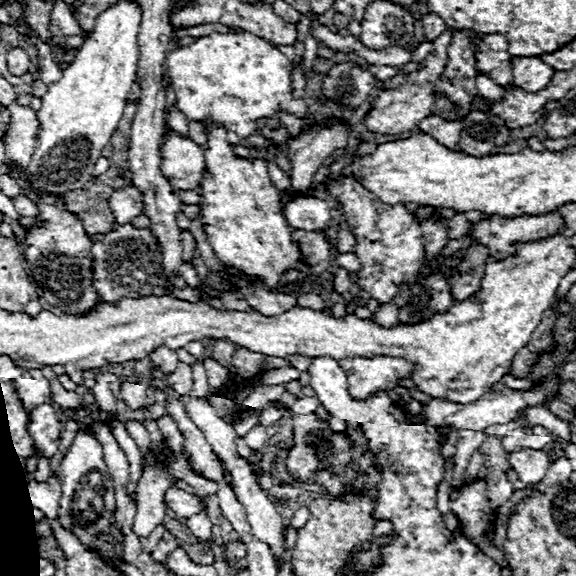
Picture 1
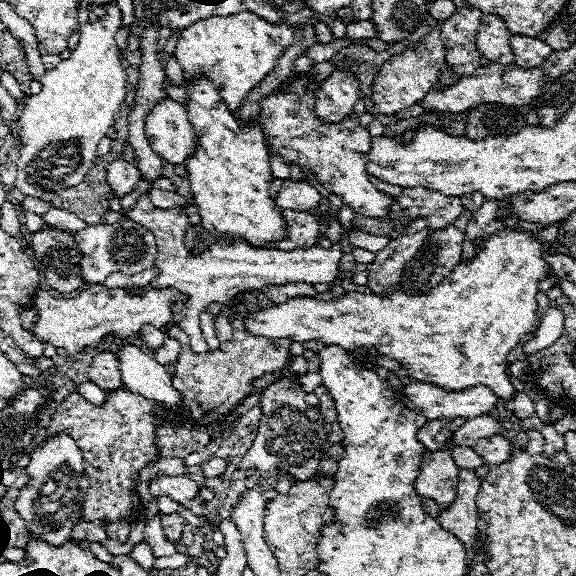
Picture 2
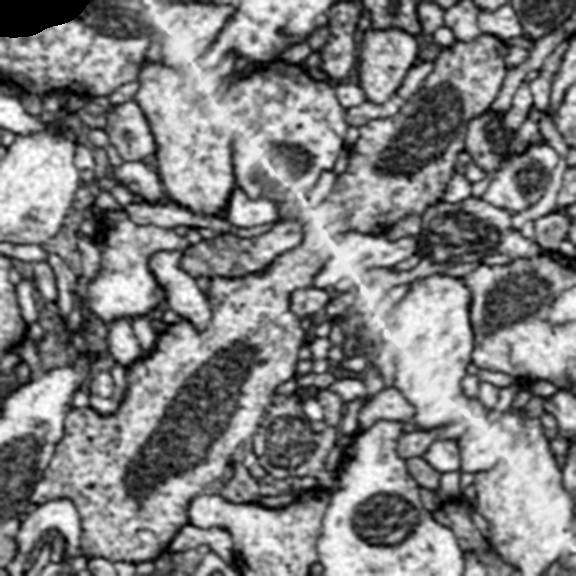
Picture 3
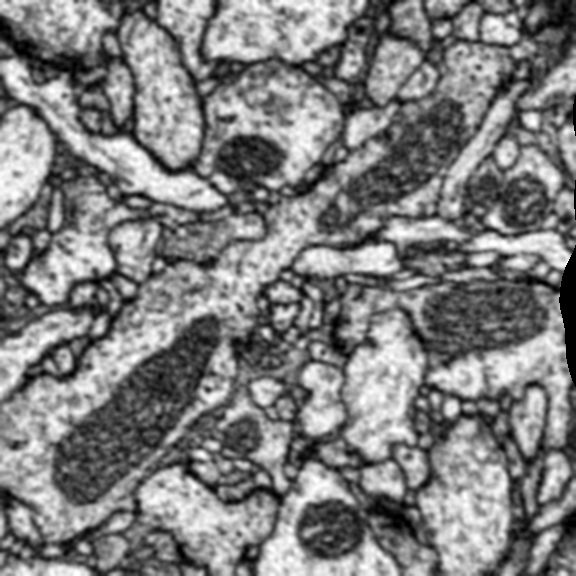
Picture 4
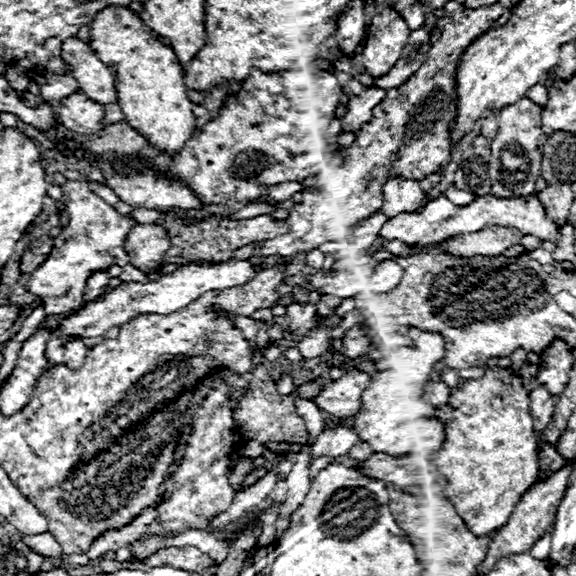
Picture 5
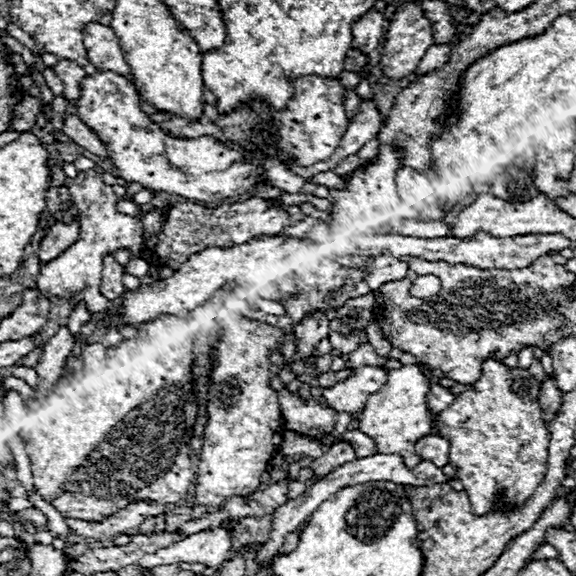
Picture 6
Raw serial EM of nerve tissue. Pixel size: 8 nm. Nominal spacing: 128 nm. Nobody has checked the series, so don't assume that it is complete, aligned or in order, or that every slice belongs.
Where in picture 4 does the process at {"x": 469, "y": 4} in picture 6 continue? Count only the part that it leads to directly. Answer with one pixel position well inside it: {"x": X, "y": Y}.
{"x": 441, "y": 28}

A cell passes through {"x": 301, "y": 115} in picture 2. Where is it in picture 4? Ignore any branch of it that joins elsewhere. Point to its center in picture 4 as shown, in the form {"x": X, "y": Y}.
{"x": 266, "y": 128}

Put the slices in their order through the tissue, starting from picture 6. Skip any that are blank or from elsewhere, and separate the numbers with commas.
6, 5, 4, 3, 2, 1

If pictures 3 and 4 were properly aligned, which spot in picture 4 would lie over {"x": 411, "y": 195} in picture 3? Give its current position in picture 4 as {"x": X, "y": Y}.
{"x": 388, "y": 219}

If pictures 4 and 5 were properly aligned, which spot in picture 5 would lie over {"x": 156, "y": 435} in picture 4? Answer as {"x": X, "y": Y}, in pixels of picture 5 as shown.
{"x": 173, "y": 435}

